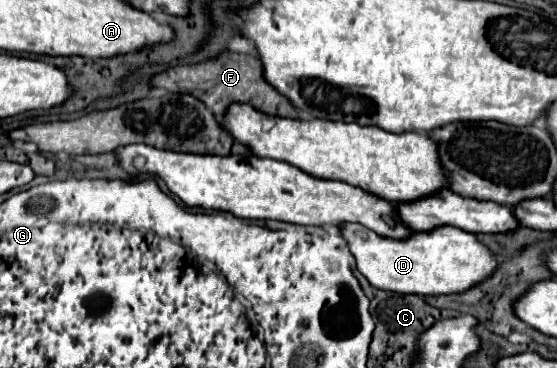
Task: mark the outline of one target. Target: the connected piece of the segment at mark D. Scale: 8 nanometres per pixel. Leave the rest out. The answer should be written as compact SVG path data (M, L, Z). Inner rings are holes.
M348 225L344 227L342 237L348 241L350 251L356 257L358 271L372 287L402 295L438 297L464 293L494 275L498 269L496 255L480 243L476 235L456 227L438 227L428 233L414 233L406 241L398 241L380 237L360 225Z

